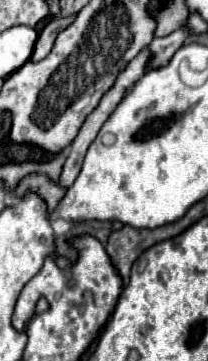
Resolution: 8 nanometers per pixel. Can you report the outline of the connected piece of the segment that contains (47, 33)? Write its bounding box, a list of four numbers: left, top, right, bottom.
[30,17,72,61]

